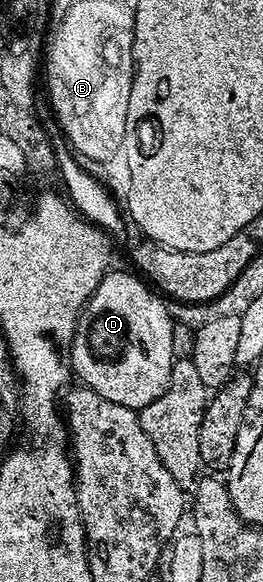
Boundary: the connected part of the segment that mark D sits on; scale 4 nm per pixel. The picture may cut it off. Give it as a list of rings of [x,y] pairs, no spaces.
[[[109,270],[98,289],[94,289],[94,293],[88,298],[87,305],[80,313],[80,320],[76,323],[70,362],[75,378],[83,386],[106,397],[106,401],[139,409],[162,397],[170,383],[170,369],[174,362],[170,333],[174,320],[168,311],[168,303],[139,274],[129,271]]]

